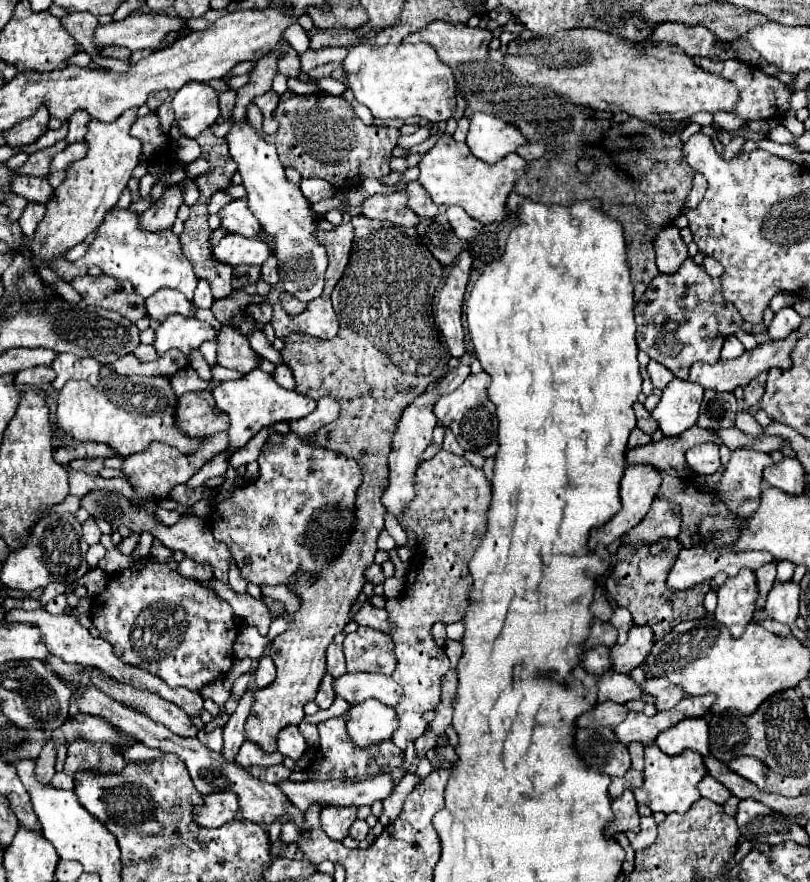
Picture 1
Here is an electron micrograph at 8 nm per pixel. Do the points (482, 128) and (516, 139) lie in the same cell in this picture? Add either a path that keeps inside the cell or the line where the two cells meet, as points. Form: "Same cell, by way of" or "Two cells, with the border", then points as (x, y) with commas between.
Same cell, by way of (499, 141)

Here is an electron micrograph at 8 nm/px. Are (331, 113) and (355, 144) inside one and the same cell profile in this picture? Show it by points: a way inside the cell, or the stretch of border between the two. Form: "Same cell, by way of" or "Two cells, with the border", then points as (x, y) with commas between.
Same cell, by way of (344, 129)

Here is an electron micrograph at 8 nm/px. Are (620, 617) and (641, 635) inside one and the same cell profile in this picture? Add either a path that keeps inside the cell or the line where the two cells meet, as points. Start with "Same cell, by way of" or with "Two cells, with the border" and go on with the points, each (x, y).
Two cells, with the border (617, 643), (623, 644), (627, 640), (627, 635), (630, 631), (630, 628), (635, 625)

